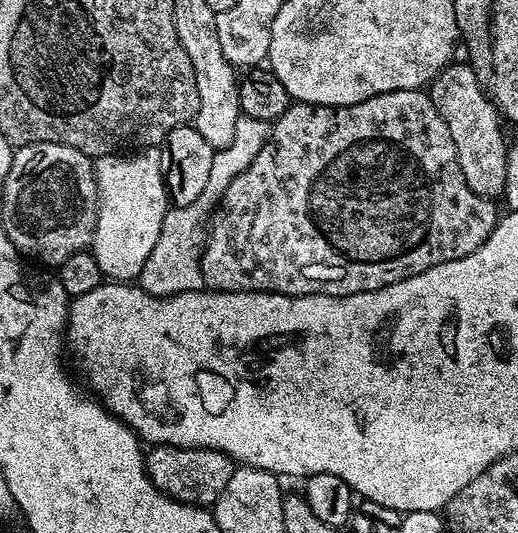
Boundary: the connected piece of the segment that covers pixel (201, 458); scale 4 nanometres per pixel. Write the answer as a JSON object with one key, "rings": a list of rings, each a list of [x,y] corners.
{"rings":[[[154,444],[145,452],[145,474],[161,493],[173,500],[196,504],[203,509],[217,503],[234,467],[235,462],[231,457],[210,448],[180,448],[170,444]]]}

